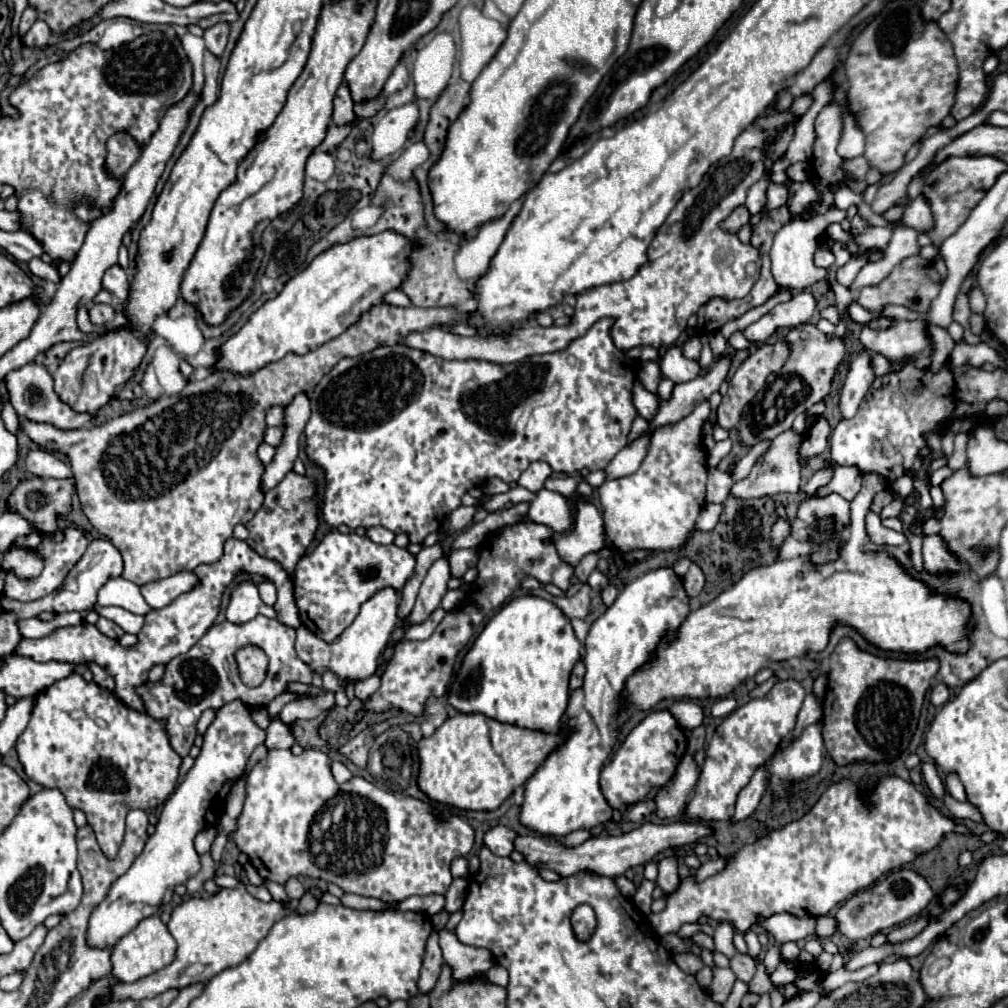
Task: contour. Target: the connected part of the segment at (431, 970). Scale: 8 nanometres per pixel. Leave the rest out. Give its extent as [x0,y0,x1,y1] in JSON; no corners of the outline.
[418,930,444,992]

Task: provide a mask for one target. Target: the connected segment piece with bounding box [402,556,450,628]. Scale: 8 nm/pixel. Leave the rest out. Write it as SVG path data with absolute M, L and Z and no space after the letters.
M442 556L428 570L428 574L420 586L420 592L416 596L416 604L414 604L412 612L402 620L402 624L406 628L422 624L440 606L440 600L448 590L448 586L446 586L448 580L450 580L450 566L448 566L446 556Z

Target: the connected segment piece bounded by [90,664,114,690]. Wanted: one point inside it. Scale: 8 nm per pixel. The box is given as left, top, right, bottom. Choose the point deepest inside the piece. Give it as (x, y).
(101, 678)

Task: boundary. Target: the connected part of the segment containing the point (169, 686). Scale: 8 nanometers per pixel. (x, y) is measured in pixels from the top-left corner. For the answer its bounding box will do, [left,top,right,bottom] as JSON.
[138,616,312,758]

